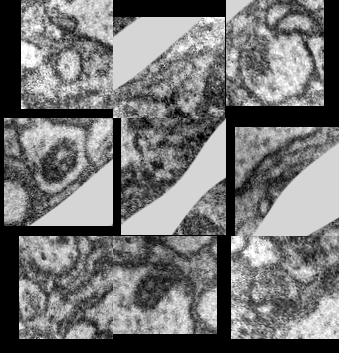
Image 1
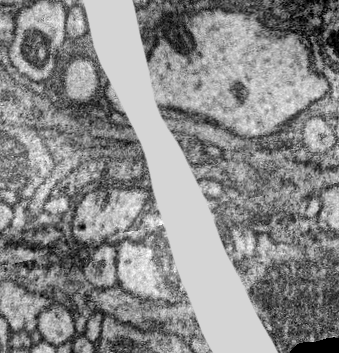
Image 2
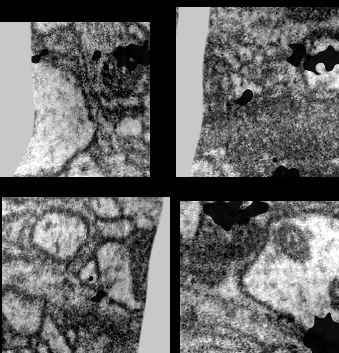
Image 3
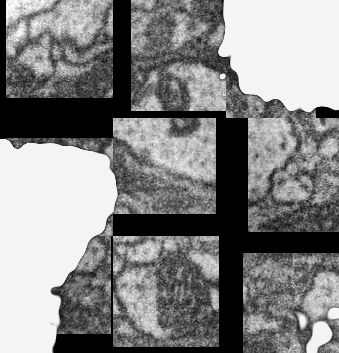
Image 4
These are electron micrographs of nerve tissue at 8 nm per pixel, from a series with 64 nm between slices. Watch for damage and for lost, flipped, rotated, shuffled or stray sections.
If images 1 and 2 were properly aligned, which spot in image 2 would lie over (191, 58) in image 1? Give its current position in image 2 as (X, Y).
(38, 124)

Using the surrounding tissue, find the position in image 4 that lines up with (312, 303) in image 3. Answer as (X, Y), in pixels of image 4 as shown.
(152, 132)

